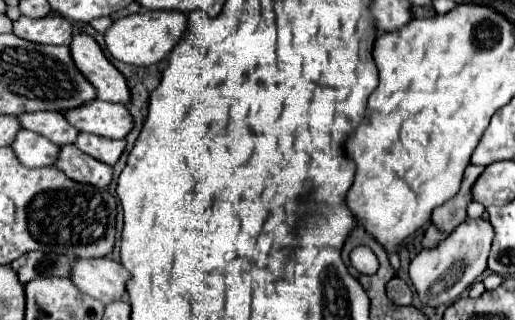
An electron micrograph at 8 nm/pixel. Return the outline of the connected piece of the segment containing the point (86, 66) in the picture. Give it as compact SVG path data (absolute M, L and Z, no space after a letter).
M85 33L73 35L69 49L75 61L75 67L95 87L97 99L123 103L123 105L129 101L129 89L127 89L125 77L109 63L109 59L103 55L101 47L91 35L85 35Z

